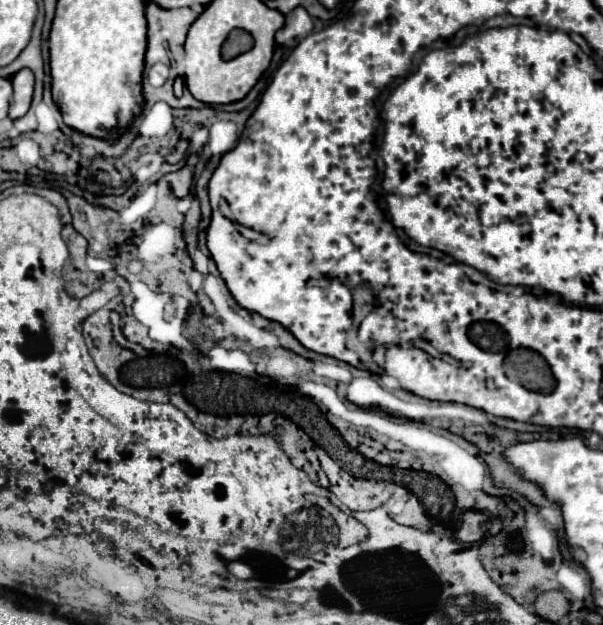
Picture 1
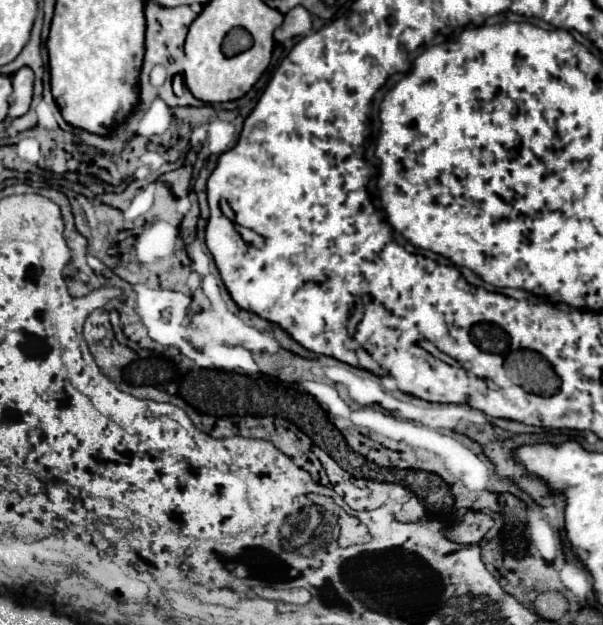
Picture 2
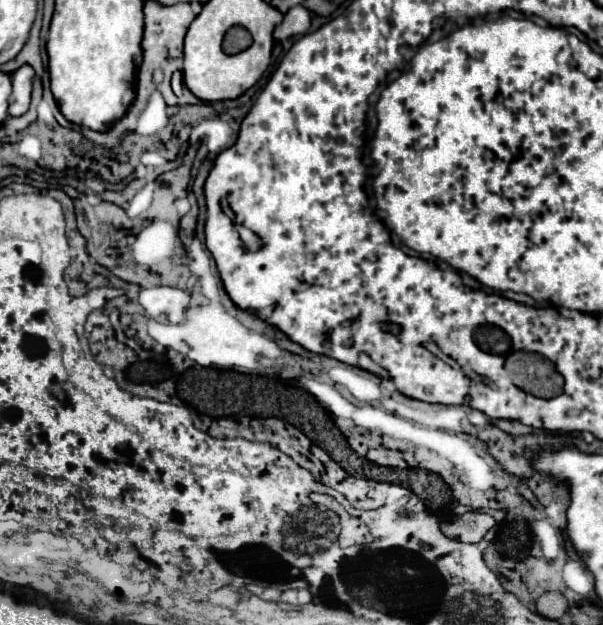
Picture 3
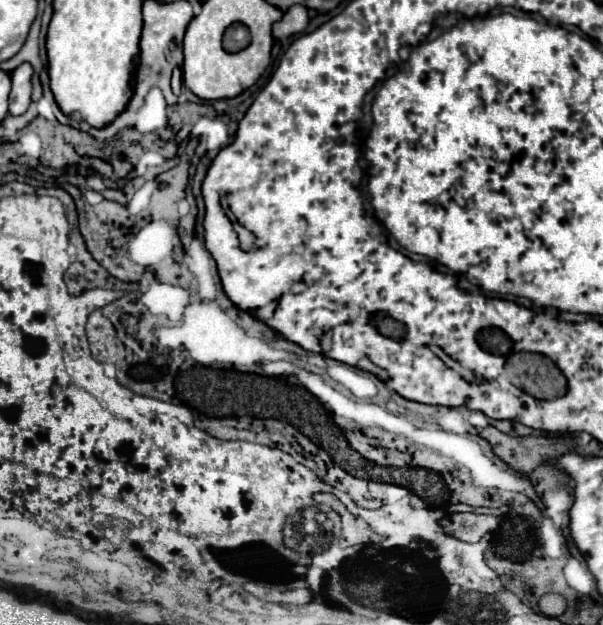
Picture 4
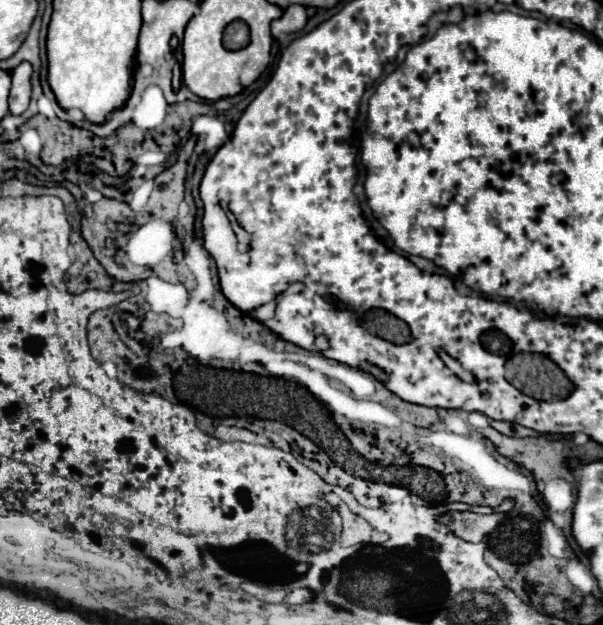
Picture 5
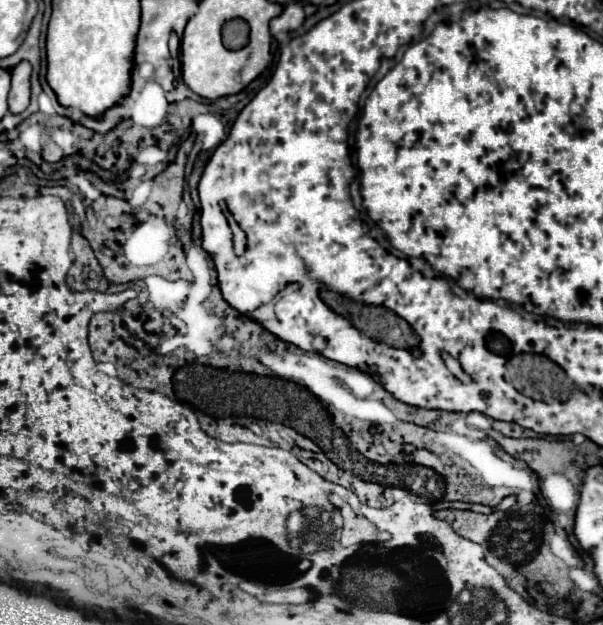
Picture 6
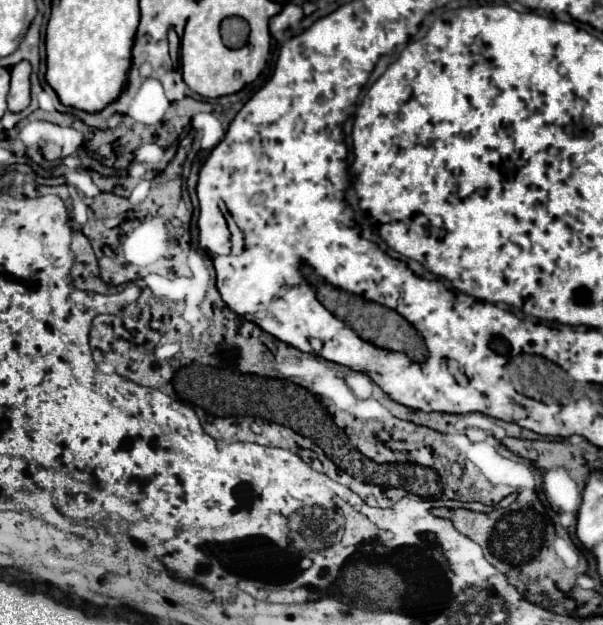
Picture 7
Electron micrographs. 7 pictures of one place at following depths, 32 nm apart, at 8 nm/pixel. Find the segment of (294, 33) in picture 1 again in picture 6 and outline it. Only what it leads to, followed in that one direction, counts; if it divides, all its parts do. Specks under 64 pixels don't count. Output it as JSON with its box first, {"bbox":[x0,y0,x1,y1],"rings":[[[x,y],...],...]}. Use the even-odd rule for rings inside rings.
{"bbox":[270,4,304,36],"rings":[[[288,4],[288,8],[284,8],[284,12],[272,20],[270,24],[270,30],[272,34],[276,36],[278,32],[292,32],[292,30],[298,30],[302,24],[304,24],[304,8],[302,4]]]}

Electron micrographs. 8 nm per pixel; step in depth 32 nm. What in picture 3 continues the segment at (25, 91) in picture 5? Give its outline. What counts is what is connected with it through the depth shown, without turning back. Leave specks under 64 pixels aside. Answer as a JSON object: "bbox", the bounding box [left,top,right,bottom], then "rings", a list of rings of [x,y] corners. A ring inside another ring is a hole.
{"bbox":[10,66,34,116],"rings":[[[22,66],[12,74],[12,94],[10,94],[10,116],[22,116],[30,106],[30,94],[32,94],[32,78],[34,70],[32,66]]]}

